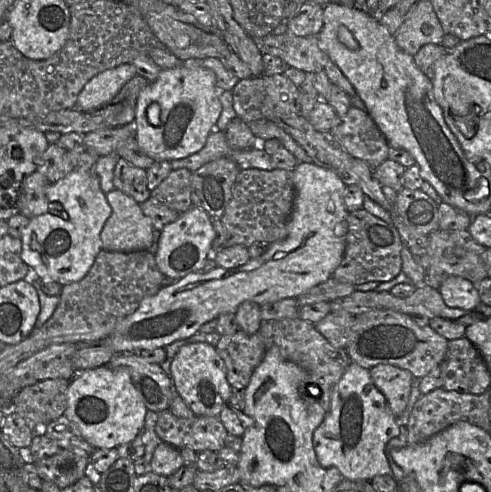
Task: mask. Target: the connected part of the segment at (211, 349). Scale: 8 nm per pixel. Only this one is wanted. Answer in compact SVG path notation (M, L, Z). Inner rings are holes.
M202 341L181 346L172 359L170 372L175 391L196 416L219 416L229 401L232 386L227 380L226 365L215 346Z

